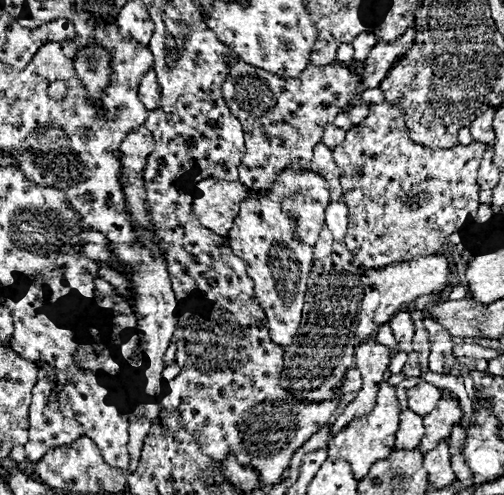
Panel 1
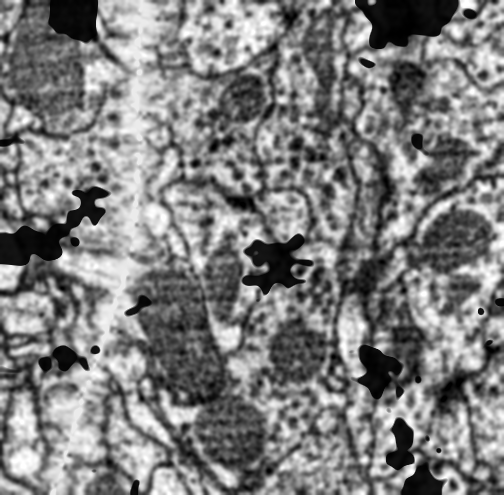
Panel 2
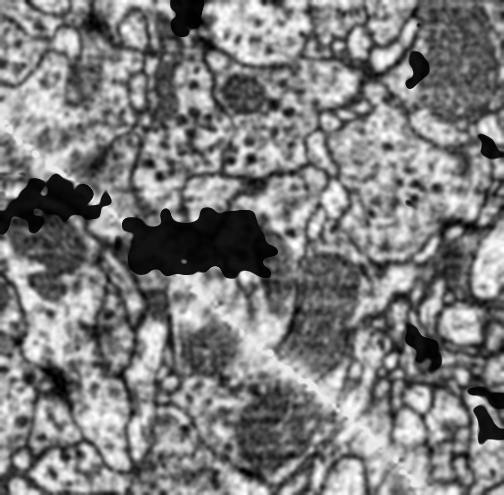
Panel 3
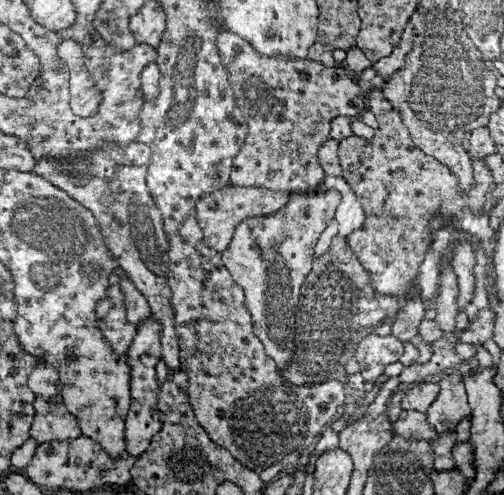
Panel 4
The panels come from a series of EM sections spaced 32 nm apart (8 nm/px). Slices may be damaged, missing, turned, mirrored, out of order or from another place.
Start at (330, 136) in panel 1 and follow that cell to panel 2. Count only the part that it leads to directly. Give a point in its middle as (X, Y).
(158, 138)

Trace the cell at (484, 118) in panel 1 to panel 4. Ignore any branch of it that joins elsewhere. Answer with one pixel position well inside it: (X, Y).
(481, 144)

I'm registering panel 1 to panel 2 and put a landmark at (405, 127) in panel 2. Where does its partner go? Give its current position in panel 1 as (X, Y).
(94, 114)

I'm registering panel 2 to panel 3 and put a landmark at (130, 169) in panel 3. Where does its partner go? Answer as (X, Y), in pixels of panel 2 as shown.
(357, 180)

